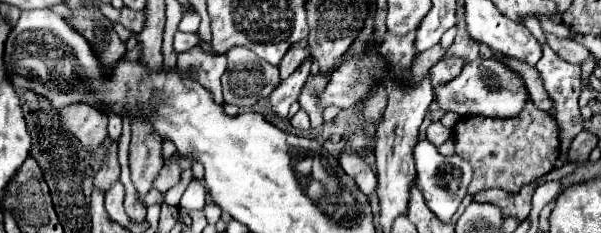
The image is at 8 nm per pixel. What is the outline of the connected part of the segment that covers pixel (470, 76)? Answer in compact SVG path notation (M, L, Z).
M477 58L465 62L461 74L451 82L435 90L435 100L443 110L457 112L463 118L467 116L493 116L493 118L515 118L527 104L529 92L523 84L523 78L507 68L501 60L495 58Z

